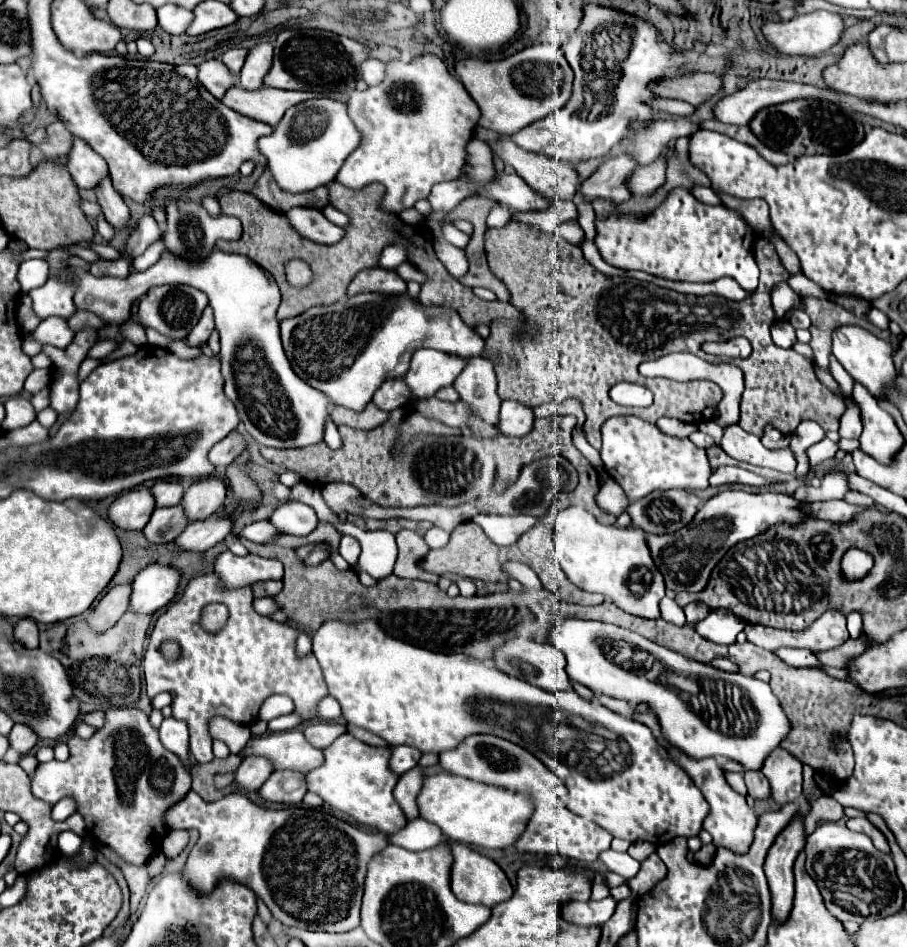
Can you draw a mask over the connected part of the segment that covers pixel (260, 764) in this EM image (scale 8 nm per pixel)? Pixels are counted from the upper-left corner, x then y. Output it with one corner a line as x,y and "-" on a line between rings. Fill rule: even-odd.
250,755
238,767
238,771
236,771
236,783
244,791
260,789
272,773
274,773
274,767
270,767
270,759
262,759
258,755

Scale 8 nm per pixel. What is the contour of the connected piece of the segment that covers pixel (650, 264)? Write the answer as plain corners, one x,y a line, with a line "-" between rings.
678,187
672,189
666,199
648,215
624,215
610,213
606,219
596,219
596,247
606,259
606,263
620,269
640,269
658,277
676,279
676,281
716,281
720,277
732,277
752,293
759,283
760,271
754,258
752,245
756,241
756,231
738,215
738,211
728,209
726,205
706,205
700,203
692,193

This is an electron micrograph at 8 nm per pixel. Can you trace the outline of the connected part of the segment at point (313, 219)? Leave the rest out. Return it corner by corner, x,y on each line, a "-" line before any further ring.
294,207
286,213
286,217
302,237
308,237
314,243
332,245
344,237
344,231
340,233
342,227
328,221
320,209

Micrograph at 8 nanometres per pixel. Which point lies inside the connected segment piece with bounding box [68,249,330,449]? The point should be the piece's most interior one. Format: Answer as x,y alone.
279,410

